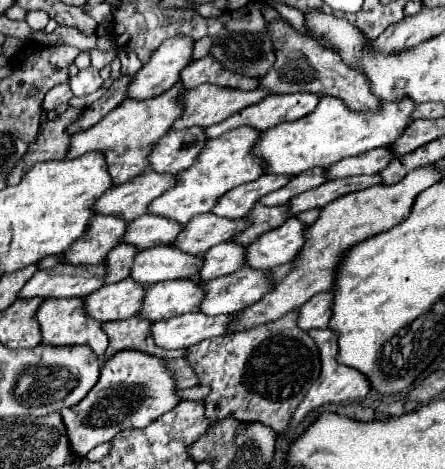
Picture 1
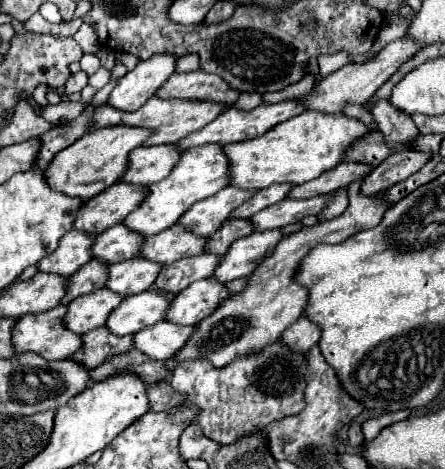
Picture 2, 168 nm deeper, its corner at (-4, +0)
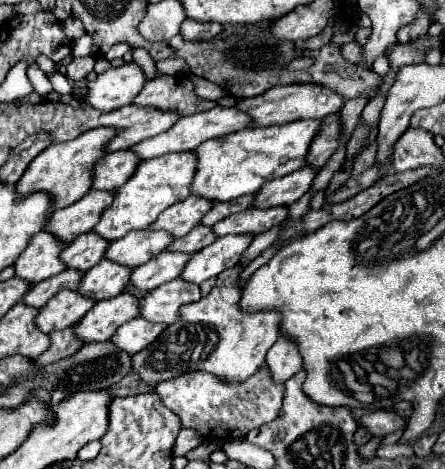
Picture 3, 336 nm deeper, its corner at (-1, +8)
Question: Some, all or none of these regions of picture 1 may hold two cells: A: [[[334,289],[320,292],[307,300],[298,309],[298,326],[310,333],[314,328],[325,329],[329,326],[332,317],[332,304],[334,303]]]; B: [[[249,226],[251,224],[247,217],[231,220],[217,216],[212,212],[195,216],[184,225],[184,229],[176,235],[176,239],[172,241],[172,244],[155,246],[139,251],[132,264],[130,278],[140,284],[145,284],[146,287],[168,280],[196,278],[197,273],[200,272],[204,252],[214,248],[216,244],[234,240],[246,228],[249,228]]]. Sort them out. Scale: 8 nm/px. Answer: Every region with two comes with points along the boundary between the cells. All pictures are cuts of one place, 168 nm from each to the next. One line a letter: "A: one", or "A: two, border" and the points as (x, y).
A: one
B: two, border (172, 244), (188, 254), (201, 255)

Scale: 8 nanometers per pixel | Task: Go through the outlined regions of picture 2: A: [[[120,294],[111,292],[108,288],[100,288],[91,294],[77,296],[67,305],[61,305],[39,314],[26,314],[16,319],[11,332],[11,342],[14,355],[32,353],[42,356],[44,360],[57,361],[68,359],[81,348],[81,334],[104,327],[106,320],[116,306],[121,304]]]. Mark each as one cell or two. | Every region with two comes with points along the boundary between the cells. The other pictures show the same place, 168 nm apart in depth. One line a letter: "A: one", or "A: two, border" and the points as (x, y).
A: two, border (66, 307), (63, 323), (79, 335)

